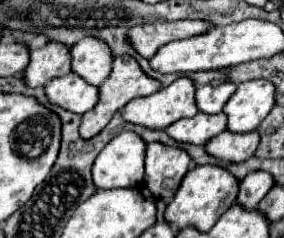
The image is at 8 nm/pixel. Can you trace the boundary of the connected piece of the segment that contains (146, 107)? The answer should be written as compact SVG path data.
M178 77L172 85L146 95L132 99L124 109L124 121L144 125L150 129L166 129L182 117L194 117L198 105L194 101L194 81L188 77Z

